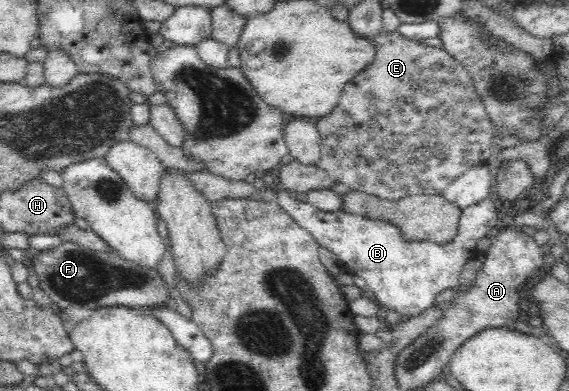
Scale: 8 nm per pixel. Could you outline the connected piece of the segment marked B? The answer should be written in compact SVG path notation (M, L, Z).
M488 162L478 164L474 168L470 168L464 174L460 174L454 178L446 188L441 192L441 195L448 201L453 202L460 210L462 215L459 218L459 227L456 234L444 244L434 244L433 242L406 242L401 237L401 232L392 226L389 222L383 220L370 220L363 216L355 214L344 214L342 211L326 211L316 210L314 206L306 201L298 201L292 199L289 191L282 190L279 186L276 189L279 191L279 197L275 198L277 203L304 229L306 229L313 239L319 244L327 248L337 258L343 271L350 274L358 275L367 282L369 289L374 298L378 300L378 306L384 306L386 310L393 310L400 315L401 320L410 319L424 312L424 310L434 305L436 296L447 288L457 288L462 286L460 283L460 274L462 268L468 260L477 259L480 254L476 249L476 244L487 232L496 225L498 213L496 207L490 199L490 187L493 186L492 180L496 176L492 175Z

